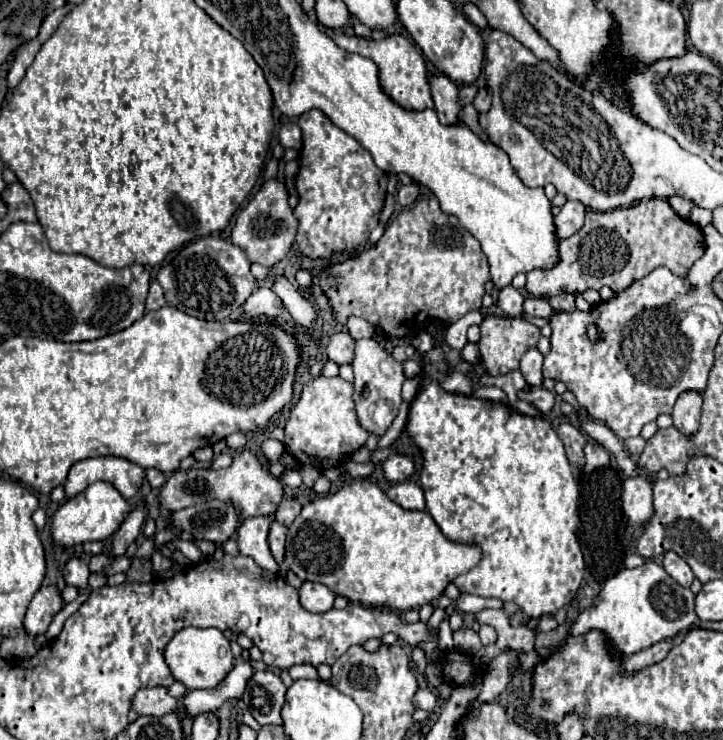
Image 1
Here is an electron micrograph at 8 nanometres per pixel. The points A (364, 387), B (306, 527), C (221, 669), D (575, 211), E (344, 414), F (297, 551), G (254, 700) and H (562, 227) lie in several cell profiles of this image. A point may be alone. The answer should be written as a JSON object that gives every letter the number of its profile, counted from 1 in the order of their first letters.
{"A":1,"B":2,"C":3,"D":4,"E":5,"F":2,"G":6,"H":4}

